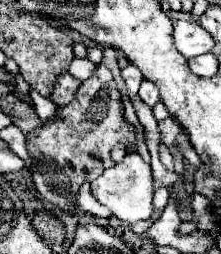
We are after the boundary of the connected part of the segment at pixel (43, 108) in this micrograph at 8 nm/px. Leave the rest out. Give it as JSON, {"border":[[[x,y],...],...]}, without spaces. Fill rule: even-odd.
{"border":[[[30,90],[30,96],[32,96],[32,100],[34,100],[34,110],[36,110],[40,122],[48,122],[48,120],[52,122],[52,118],[60,116],[60,106],[54,106],[52,100],[40,96],[40,94],[34,92],[34,90]]]}

